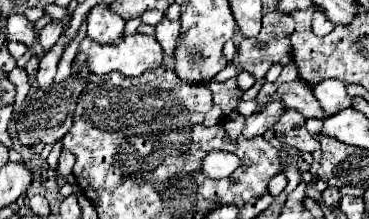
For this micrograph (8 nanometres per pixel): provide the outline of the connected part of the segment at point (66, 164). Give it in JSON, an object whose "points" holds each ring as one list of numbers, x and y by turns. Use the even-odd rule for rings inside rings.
{"points":[[62,148,60,162,58,162,58,172,60,172,60,176,70,176,70,174,72,174,72,166,74,166,74,154,68,152,66,148]]}

